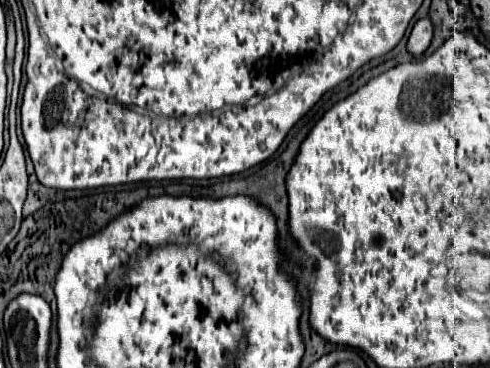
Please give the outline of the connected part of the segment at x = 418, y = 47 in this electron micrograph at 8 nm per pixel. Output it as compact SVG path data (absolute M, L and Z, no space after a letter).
M419 19L409 35L409 41L407 41L407 51L413 55L413 57L421 57L429 43L431 43L431 37L433 37L433 25L429 19Z

